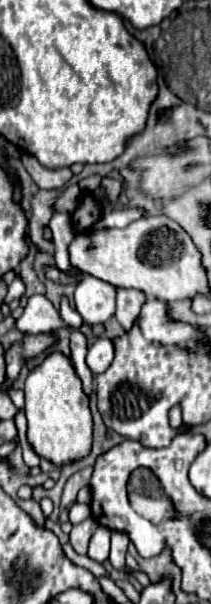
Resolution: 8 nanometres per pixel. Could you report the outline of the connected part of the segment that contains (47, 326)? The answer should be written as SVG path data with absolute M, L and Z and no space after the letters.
M31 295L23 315L17 319L17 329L29 335L49 333L59 327L69 329L45 295Z

